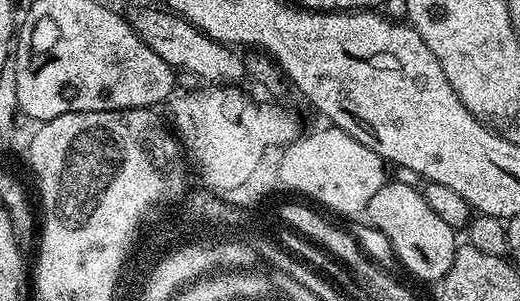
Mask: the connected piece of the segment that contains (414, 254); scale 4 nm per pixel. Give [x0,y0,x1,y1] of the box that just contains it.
[365,182,457,282]

